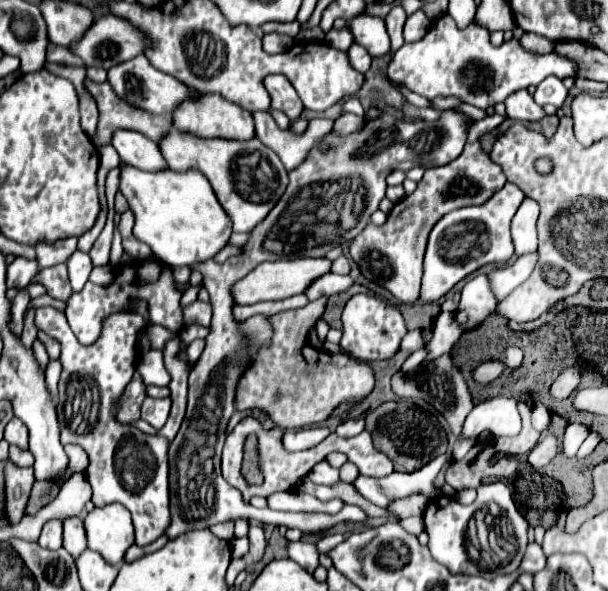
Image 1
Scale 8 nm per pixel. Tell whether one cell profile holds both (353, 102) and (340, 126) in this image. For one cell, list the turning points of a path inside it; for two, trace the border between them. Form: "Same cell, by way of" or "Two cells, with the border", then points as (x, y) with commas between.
Two cells, with the border (342, 115), (344, 115), (346, 112), (354, 112), (355, 115), (364, 118)

